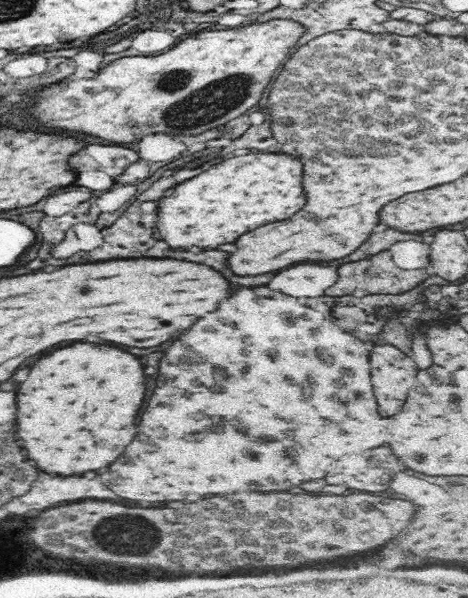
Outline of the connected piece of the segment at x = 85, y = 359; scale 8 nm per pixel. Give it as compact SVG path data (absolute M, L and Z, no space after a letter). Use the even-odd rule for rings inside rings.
M73 343L71 347L63 347L53 351L51 355L43 357L41 361L37 361L33 365L33 369L29 371L29 377L19 385L17 389L17 433L19 439L23 439L23 447L31 449L31 457L35 457L37 467L45 473L55 473L55 475L83 475L85 471L95 471L101 467L107 467L109 463L113 463L125 449L127 445L131 445L135 433L137 433L137 415L143 407L145 401L145 377L143 377L143 365L139 363L139 359L127 351L109 347L109 345L91 345L91 343Z

